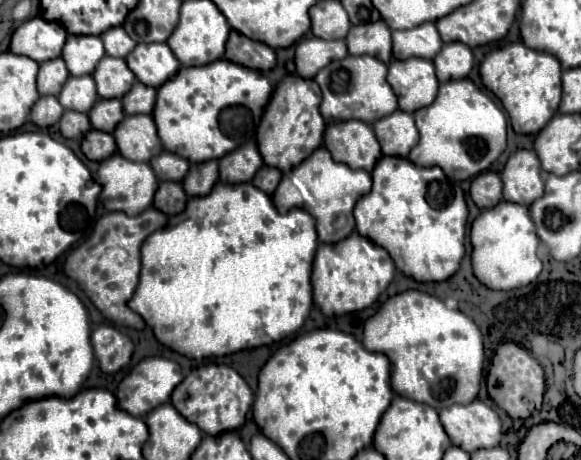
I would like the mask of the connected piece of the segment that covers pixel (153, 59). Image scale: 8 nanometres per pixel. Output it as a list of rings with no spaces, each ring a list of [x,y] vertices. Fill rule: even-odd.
[[[138,43],[126,57],[126,63],[140,83],[152,87],[160,87],[180,69],[180,61],[168,43]]]

